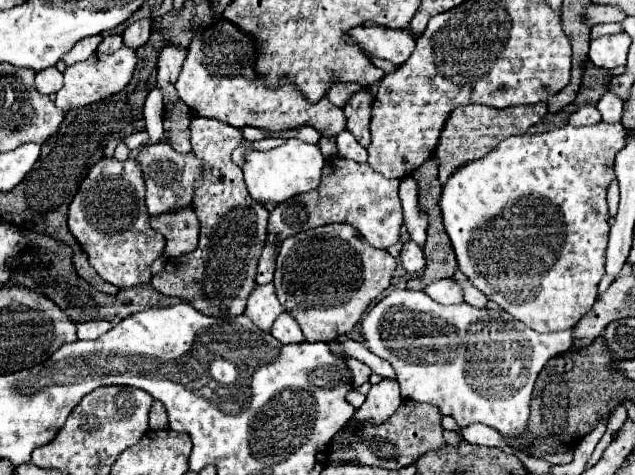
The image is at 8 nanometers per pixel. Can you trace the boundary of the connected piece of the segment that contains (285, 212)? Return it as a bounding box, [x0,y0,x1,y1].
[257,156,403,284]

